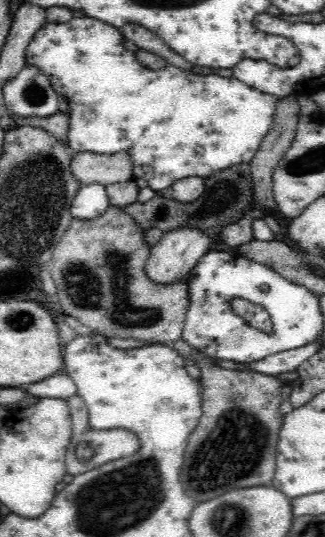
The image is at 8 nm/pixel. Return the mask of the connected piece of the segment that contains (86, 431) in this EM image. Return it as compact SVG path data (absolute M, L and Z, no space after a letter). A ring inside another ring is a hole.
M75 394L71 398L67 398L67 404L71 408L71 420L73 420L73 438L71 438L71 444L67 448L67 454L65 454L65 464L67 464L67 474L71 476L79 476L83 472L91 472L91 470L97 470L101 466L109 466L113 462L123 462L125 458L137 454L139 450L139 436L135 436L133 432L129 430L123 430L123 428L113 428L113 430L105 430L105 432L95 432L89 428L89 408L85 404L85 400ZM81 442L87 442L89 448L93 450L93 458L89 462L81 462L77 456L75 456L75 446L81 444Z

